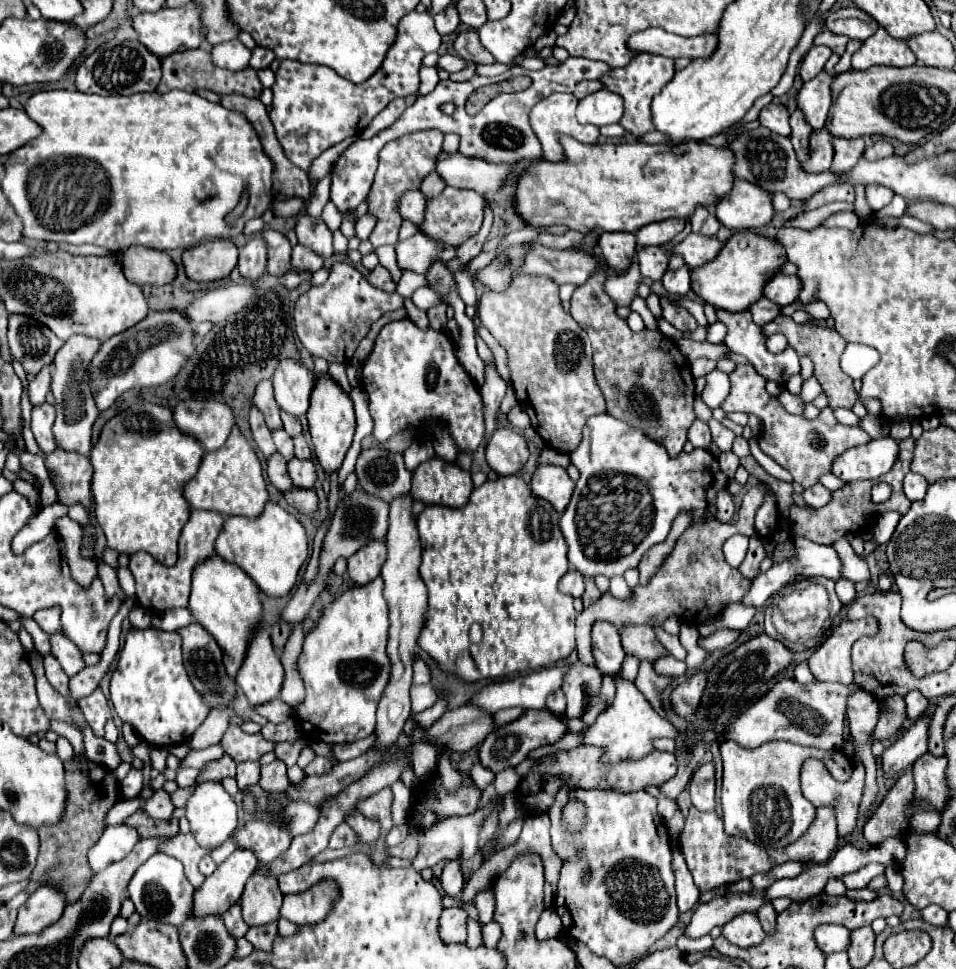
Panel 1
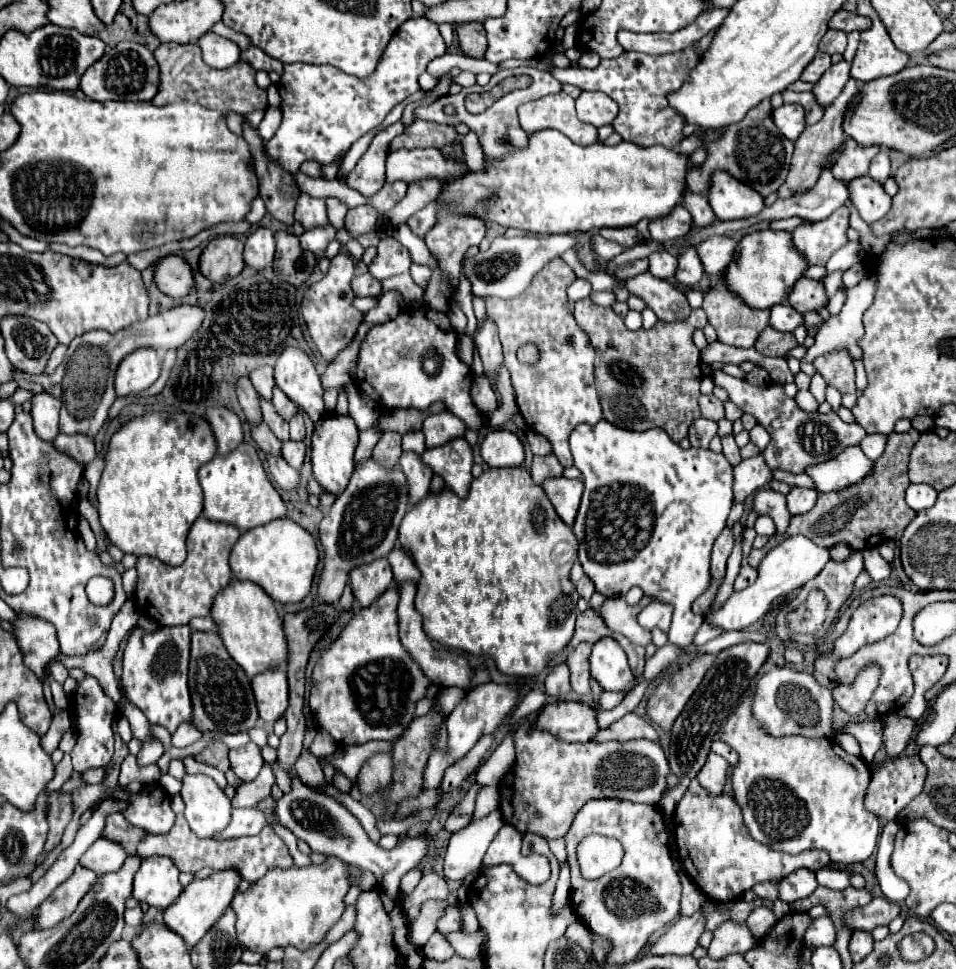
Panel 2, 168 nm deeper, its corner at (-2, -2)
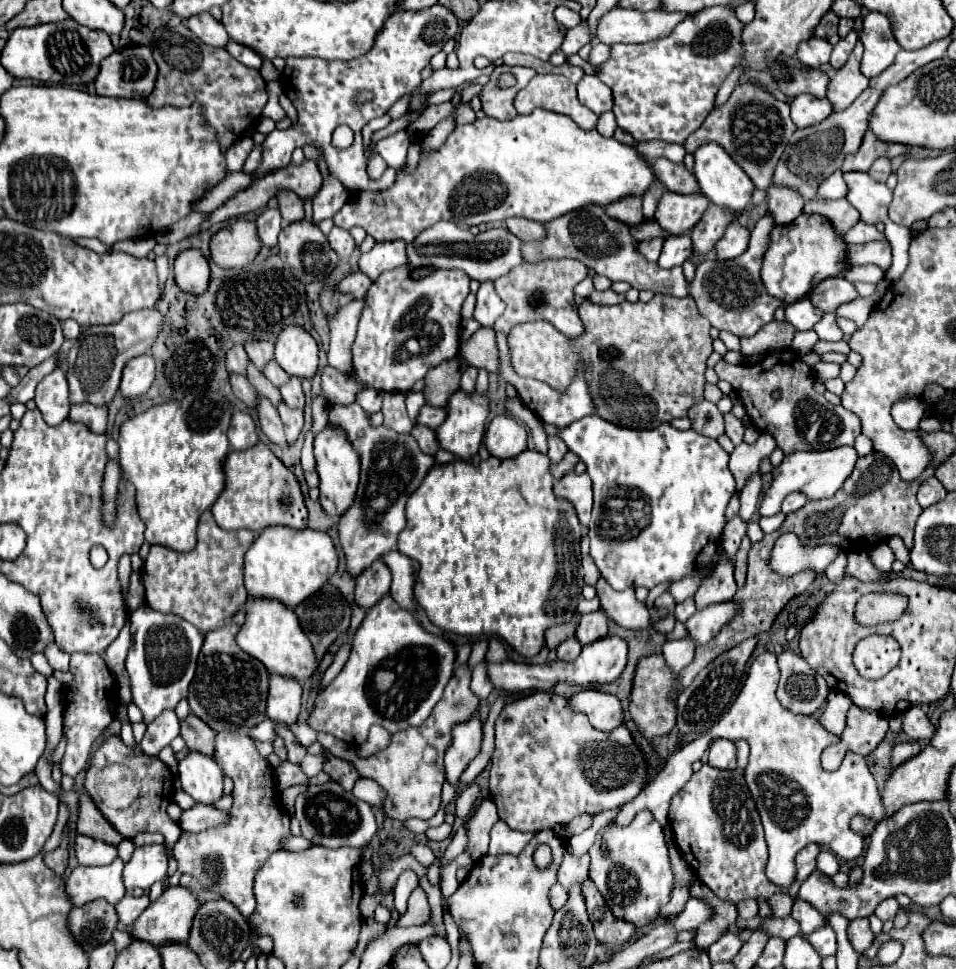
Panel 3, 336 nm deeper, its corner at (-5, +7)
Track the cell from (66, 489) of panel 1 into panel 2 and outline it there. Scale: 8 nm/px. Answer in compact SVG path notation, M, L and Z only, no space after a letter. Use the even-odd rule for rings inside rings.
M59 433L53 443L61 451L67 451L71 457L75 457L75 461L79 461L81 465L87 465L97 455L97 451L95 451L95 439L89 437L89 435L85 435L85 433L75 433L75 435Z

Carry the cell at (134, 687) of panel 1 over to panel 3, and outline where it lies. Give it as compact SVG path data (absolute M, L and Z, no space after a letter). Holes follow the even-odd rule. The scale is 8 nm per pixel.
M146 604L130 614L130 632L132 646L126 658L126 670L132 680L132 698L144 714L144 722L150 724L156 716L160 716L160 712L168 708L176 710L176 704L186 698L204 636L184 618L156 612Z

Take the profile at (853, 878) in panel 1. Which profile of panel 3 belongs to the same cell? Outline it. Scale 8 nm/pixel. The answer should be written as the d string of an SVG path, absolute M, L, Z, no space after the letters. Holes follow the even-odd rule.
M822 850L820 856L816 858L816 868L818 868L820 872L824 872L826 876L834 876L834 874L838 872L838 858L836 858L832 852Z

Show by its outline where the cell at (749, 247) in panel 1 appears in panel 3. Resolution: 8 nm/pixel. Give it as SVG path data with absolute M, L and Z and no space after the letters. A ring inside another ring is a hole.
M800 214L792 224L784 224L784 228L772 228L760 278L770 296L776 296L782 302L794 302L808 296L820 280L838 276L842 270L840 256L844 256L844 252L846 246L842 236L832 232L832 226L826 218Z

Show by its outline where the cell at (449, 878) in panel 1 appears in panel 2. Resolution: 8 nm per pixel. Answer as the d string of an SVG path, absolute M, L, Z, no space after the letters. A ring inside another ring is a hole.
M493 811L485 819L479 819L453 833L445 855L445 877L463 883L471 871L481 869L485 851L497 835L497 829L503 825L505 821L501 821L497 811Z

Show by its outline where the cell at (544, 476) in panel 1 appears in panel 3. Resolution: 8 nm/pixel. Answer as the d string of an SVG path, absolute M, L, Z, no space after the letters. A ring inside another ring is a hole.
M586 472L564 474L558 482L554 482L554 496L568 500L576 508L580 524L588 526L590 510L592 510L592 482Z

